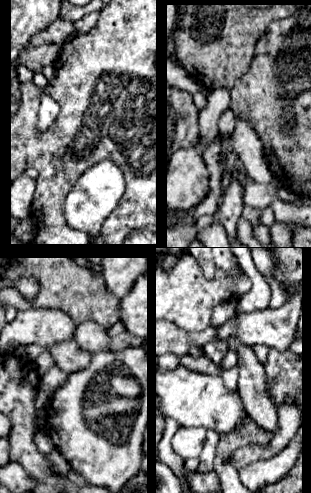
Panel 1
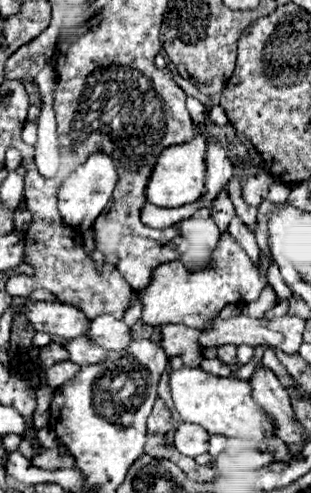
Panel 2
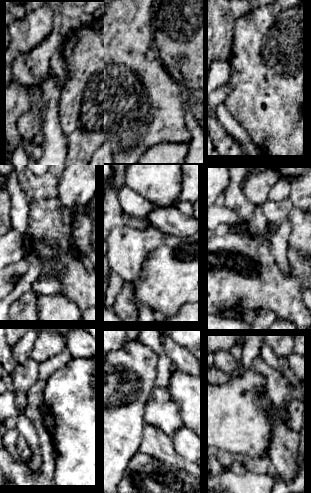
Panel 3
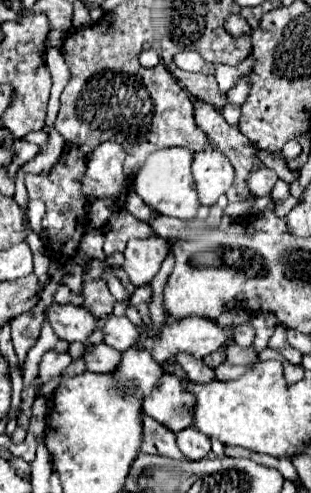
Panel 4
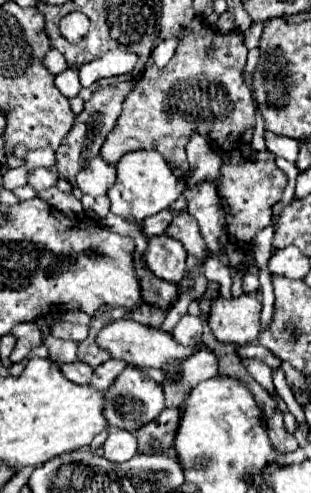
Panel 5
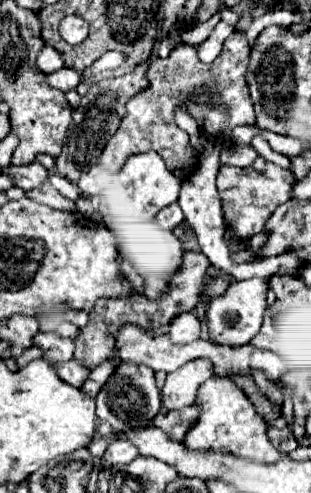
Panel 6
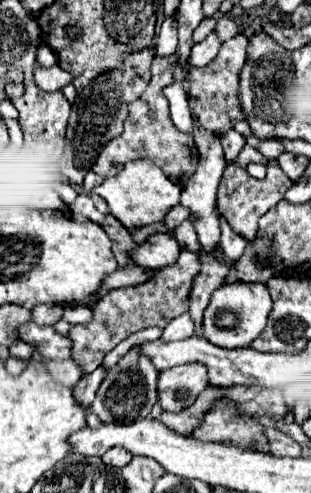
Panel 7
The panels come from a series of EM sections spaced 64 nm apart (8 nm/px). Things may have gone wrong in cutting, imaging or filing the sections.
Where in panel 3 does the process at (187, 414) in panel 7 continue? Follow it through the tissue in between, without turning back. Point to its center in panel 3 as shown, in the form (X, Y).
(155, 443)

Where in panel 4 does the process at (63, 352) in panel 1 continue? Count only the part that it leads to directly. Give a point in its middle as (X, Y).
(100, 359)

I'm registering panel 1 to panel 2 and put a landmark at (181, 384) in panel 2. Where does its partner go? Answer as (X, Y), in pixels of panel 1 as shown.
(176, 386)

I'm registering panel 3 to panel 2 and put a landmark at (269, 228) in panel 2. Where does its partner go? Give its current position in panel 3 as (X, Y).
(268, 229)

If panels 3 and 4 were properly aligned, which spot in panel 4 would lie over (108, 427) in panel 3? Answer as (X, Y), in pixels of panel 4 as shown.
(112, 429)

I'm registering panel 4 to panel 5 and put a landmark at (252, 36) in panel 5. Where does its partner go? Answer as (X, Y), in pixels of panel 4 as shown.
(58, 36)

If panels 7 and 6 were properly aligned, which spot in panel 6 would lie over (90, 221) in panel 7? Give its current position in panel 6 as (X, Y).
(91, 221)

